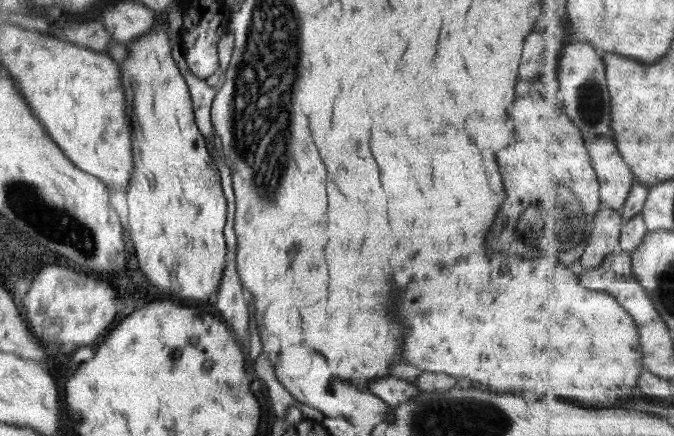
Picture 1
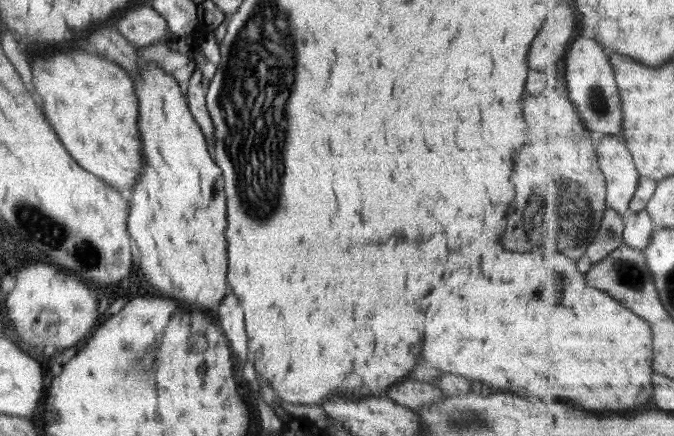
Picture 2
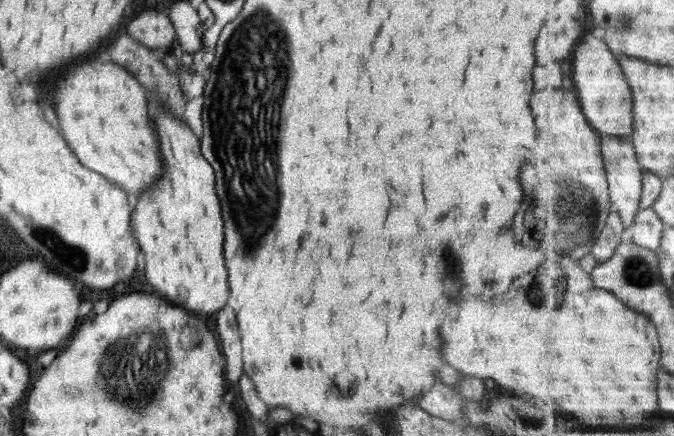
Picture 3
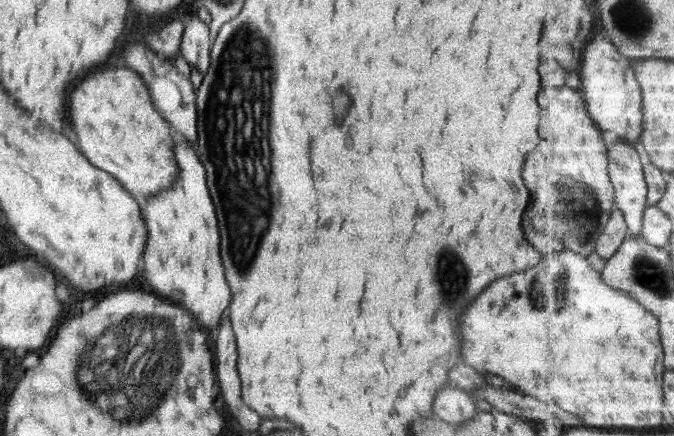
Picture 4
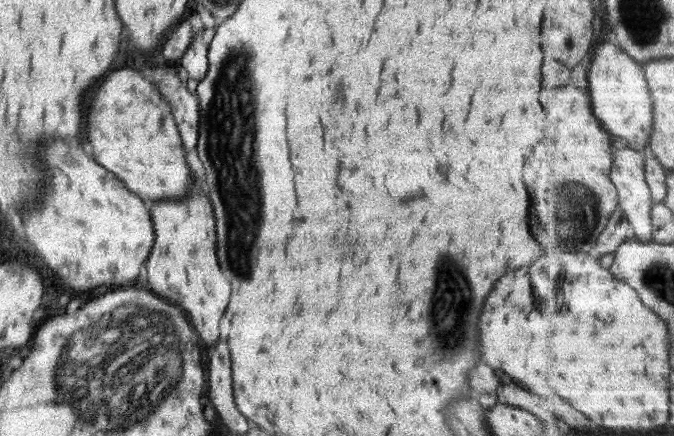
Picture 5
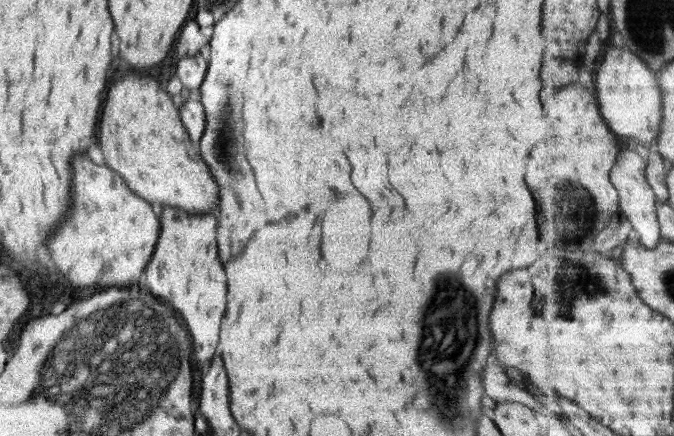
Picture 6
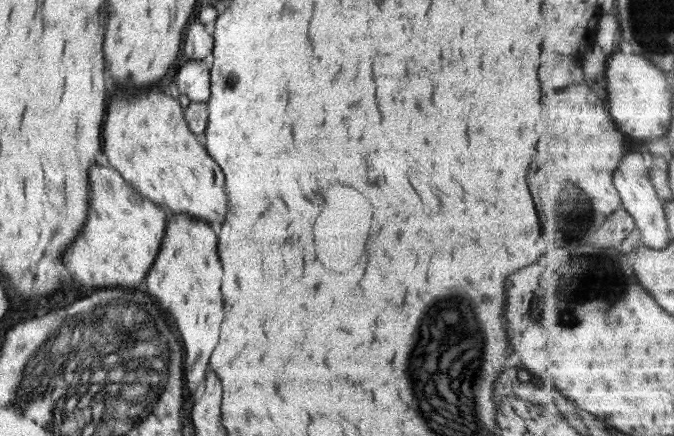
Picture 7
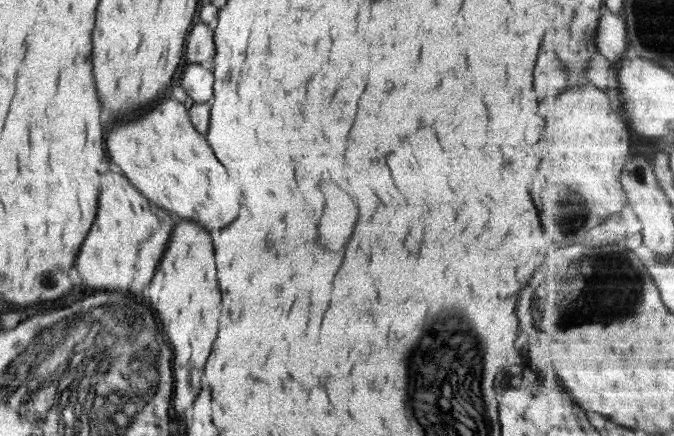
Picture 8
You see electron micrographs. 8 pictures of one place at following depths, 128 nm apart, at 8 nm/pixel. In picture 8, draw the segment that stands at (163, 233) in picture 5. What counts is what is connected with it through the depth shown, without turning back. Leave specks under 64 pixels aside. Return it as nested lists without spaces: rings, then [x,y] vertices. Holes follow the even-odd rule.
[[[180,222],[174,226],[164,250],[164,258],[148,288],[150,306],[154,308],[158,322],[174,348],[174,396],[172,406],[176,416],[182,416],[192,406],[200,392],[200,378],[206,358],[210,356],[212,342],[218,332],[218,320],[222,312],[222,294],[216,280],[214,248],[210,234],[192,222]]]

